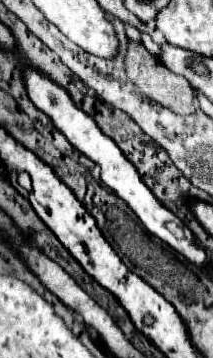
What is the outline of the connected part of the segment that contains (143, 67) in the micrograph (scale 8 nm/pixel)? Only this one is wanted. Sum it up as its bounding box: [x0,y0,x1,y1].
[124,45,194,115]

